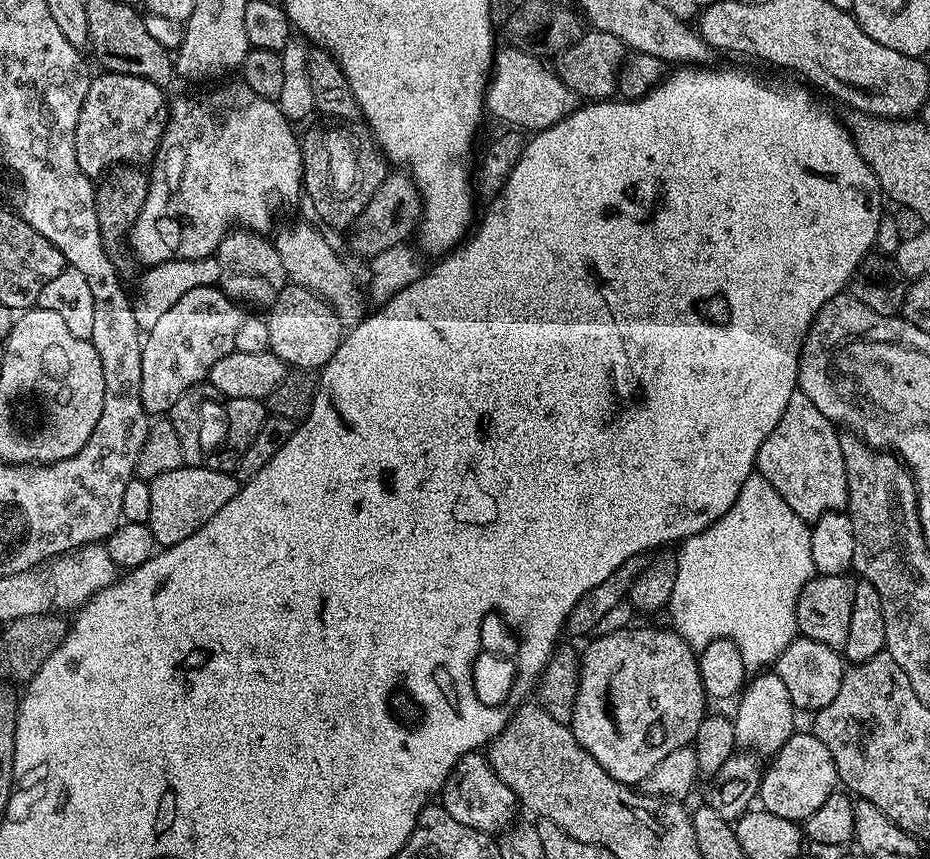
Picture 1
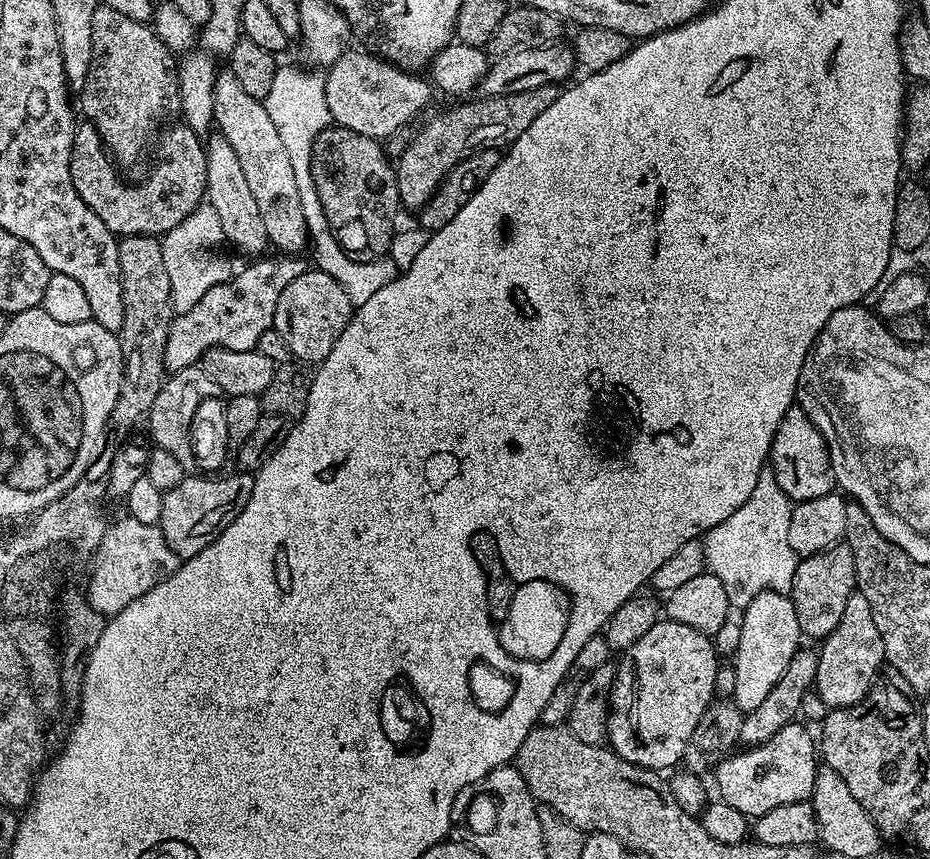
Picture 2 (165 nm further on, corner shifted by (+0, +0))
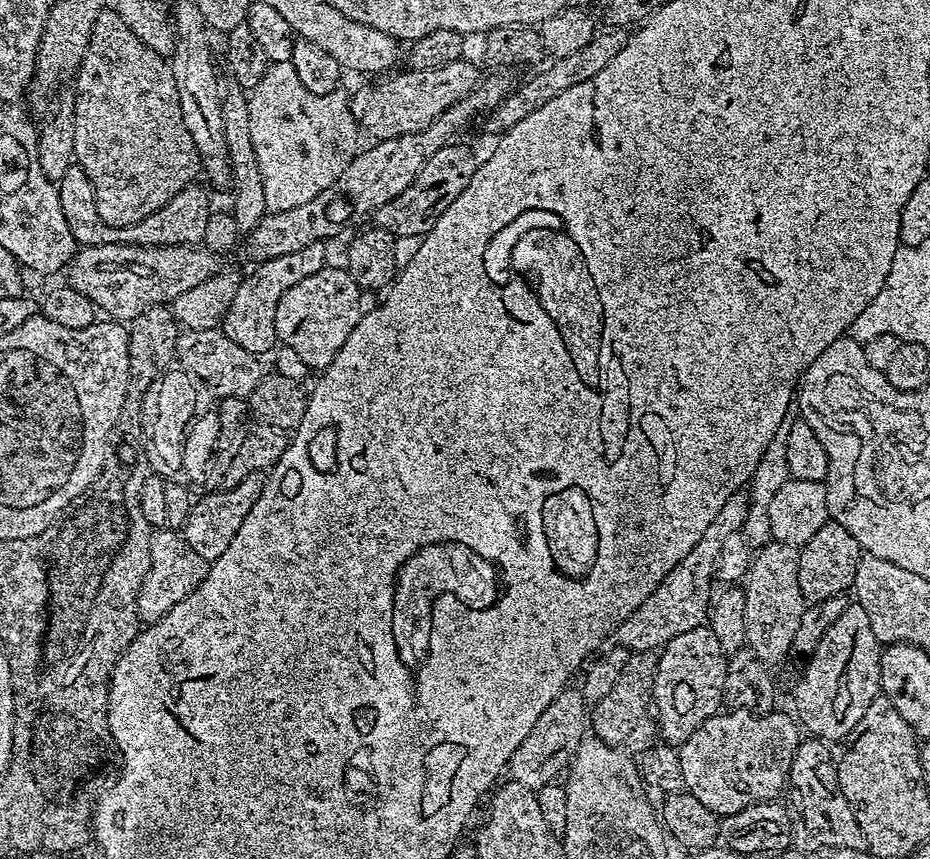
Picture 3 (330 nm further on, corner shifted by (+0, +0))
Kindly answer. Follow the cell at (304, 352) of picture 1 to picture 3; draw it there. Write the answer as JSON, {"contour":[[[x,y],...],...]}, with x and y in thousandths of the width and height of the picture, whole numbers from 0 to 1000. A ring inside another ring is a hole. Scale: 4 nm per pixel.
{"contour":[[[351,310],[342,314],[342,319],[325,324],[325,328],[320,328],[320,333],[315,333],[313,338],[308,338],[308,342],[303,342],[303,352],[299,352],[297,395],[304,404],[319,410],[333,431],[355,427],[363,407],[372,403],[376,384],[385,380],[389,367],[389,338],[381,328],[373,311],[357,311]]]}

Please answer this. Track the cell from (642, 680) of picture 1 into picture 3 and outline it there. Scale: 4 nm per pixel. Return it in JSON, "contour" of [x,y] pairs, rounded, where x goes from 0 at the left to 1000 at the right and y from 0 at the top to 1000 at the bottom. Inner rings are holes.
{"contour":[[[761,729],[738,733],[738,738],[729,738],[714,751],[705,769],[701,814],[708,857],[715,867],[735,866],[755,841],[775,828],[784,774],[785,764],[777,759],[773,742]]]}

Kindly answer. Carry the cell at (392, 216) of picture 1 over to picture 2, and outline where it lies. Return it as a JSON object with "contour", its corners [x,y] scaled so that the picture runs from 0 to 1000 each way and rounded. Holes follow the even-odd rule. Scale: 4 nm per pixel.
{"contour":[[[599,99],[578,100],[578,105],[546,107],[542,112],[524,112],[510,116],[505,121],[497,119],[492,126],[469,135],[447,159],[438,164],[433,177],[429,178],[425,190],[426,211],[430,222],[430,235],[435,243],[451,244],[469,225],[469,218],[492,189],[505,184],[511,177],[523,172],[541,173],[549,170],[558,158],[566,156],[574,143],[574,137],[587,128],[602,113],[603,104]]]}

